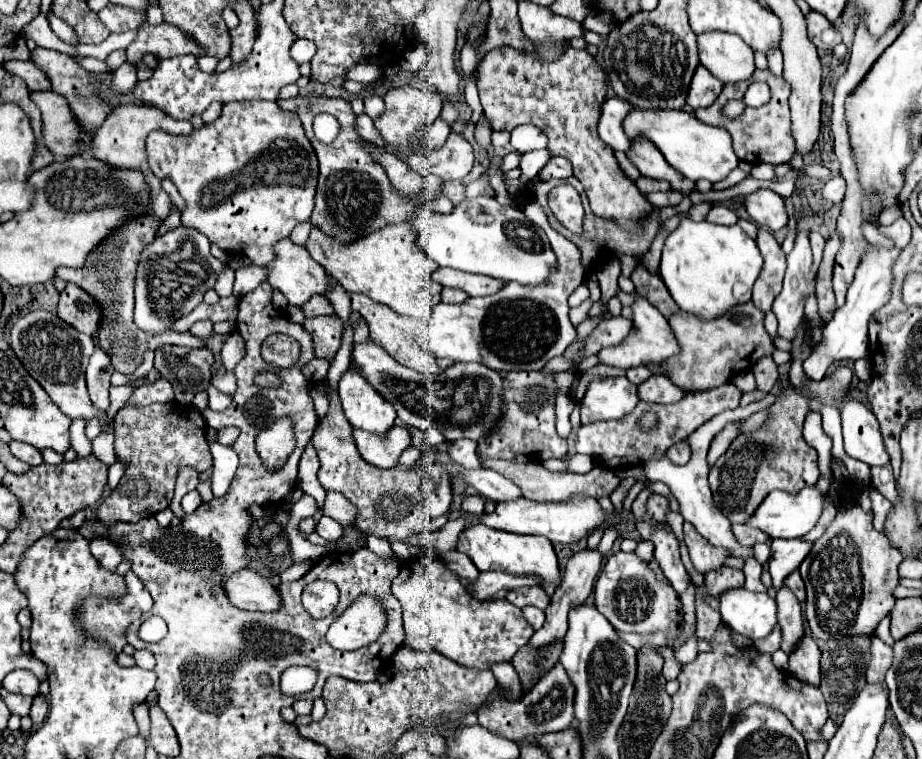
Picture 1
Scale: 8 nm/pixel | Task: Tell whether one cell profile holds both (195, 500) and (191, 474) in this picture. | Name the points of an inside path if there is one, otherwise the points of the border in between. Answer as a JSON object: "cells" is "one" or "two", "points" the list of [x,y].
{"cells":"two","points":[[186,515],[186,513],[183,511],[181,501],[183,500],[183,497],[187,495],[187,493],[196,490]]}

